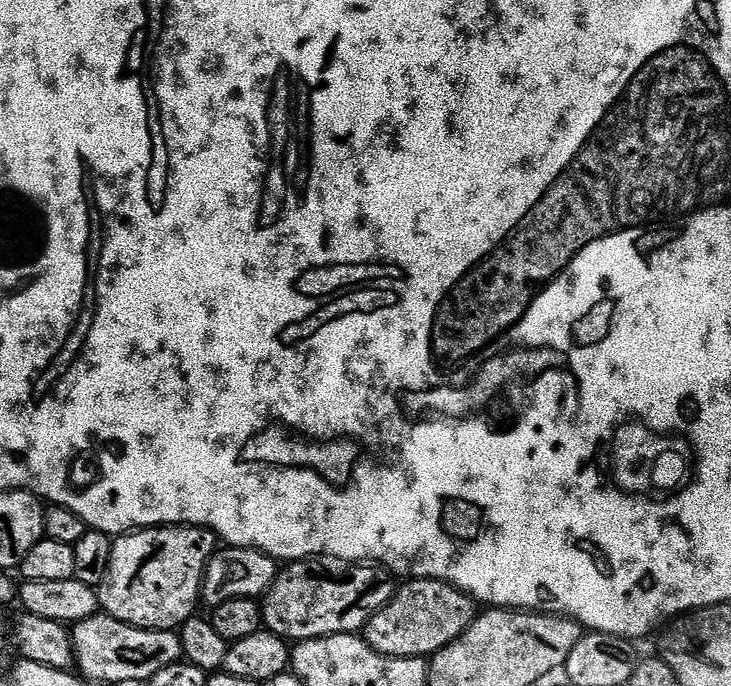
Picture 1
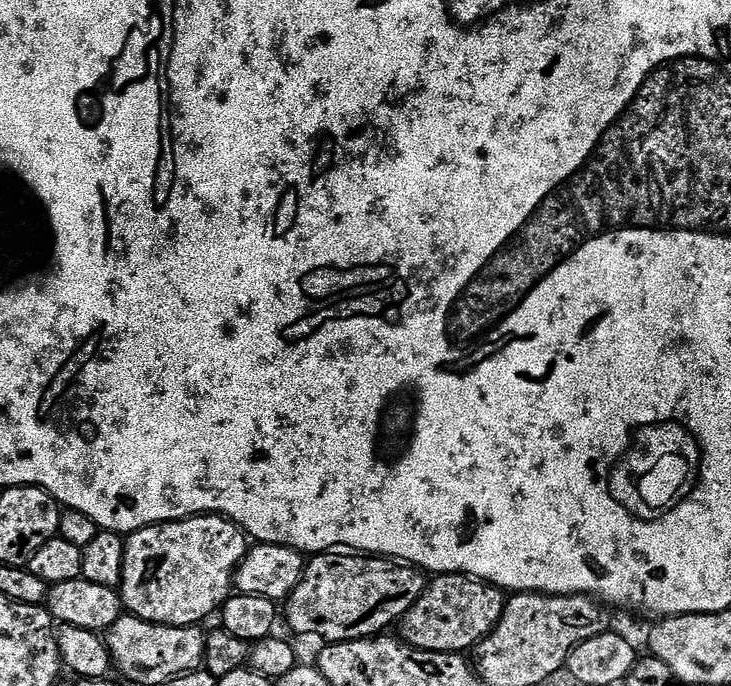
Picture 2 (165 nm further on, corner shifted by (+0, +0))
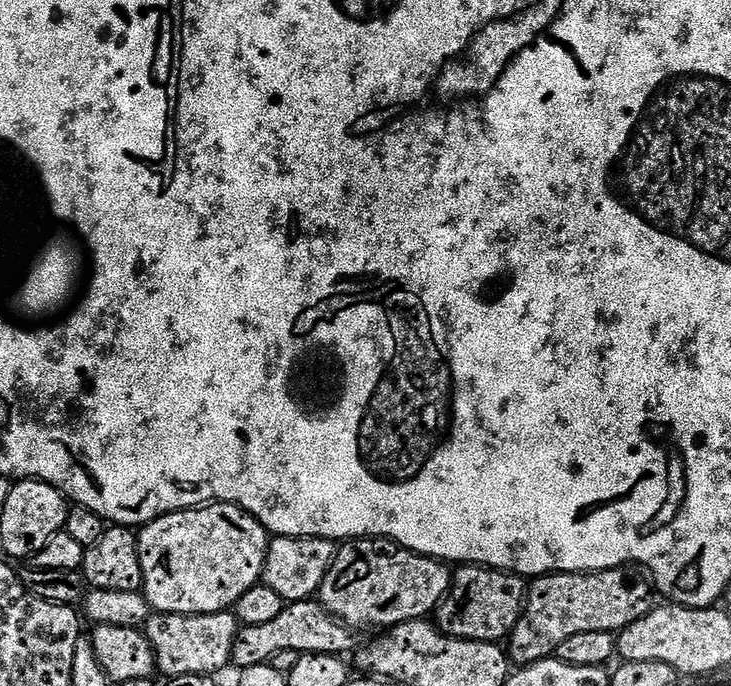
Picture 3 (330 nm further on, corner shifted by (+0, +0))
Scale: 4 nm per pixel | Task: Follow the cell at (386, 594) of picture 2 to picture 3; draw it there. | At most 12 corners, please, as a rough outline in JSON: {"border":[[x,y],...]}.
{"border":[[390,540],[337,551],[318,600],[353,630],[435,613],[445,561]]}

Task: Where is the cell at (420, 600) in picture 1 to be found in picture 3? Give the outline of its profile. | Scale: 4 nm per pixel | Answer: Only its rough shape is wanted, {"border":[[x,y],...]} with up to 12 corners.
{"border":[[466,564],[435,613],[445,636],[512,635],[525,577]]}

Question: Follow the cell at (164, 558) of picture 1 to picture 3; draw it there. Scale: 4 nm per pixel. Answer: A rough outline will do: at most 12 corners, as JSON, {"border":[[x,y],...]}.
{"border":[[236,504],[139,529],[142,591],[166,616],[235,609],[270,533]]}

